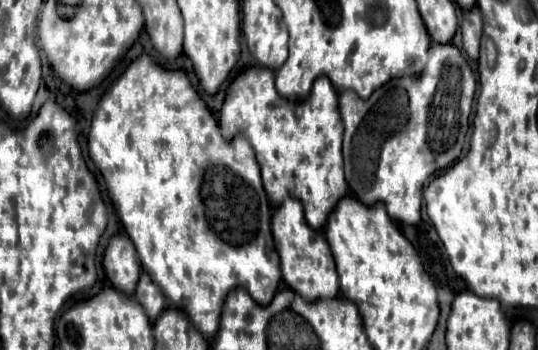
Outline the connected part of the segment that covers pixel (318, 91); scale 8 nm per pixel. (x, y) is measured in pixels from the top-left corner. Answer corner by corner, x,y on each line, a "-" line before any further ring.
249,67
227,87
219,113
219,125
227,139
243,133
255,149
261,167
263,187
269,199
279,205
285,195
295,195
303,203
305,219
313,229
321,229
335,203
347,193
343,173
343,119
339,115
337,91
329,77
317,77
305,101
291,103
275,89
273,71

